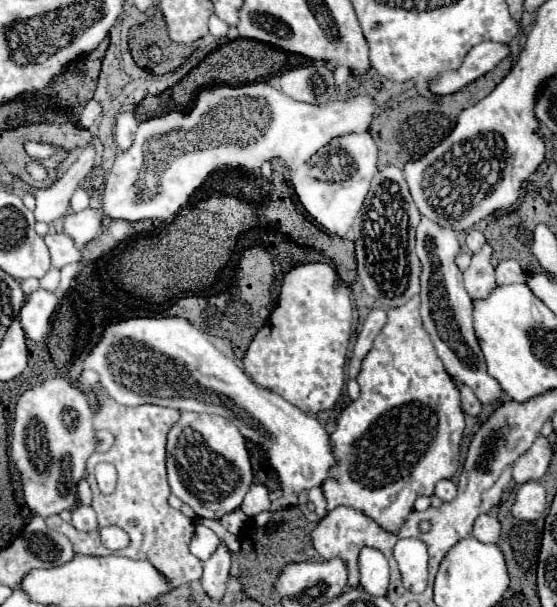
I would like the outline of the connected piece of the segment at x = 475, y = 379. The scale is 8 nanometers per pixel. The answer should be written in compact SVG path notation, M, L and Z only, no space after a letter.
M421 217L417 227L417 255L423 265L421 273L421 317L423 325L437 349L445 369L457 381L469 385L483 405L491 405L503 397L501 385L487 373L485 357L473 331L473 299L463 287L463 275L453 263L459 255L459 237L451 229L441 229L433 221Z

